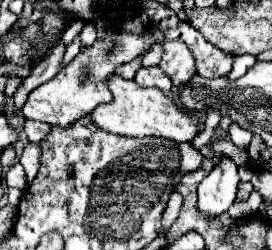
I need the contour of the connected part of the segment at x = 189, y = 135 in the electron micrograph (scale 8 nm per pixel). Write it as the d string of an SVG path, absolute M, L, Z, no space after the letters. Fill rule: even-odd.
M112 75L110 91L114 95L114 101L108 105L100 105L96 107L96 111L92 111L92 121L108 133L118 133L126 137L152 135L152 137L164 137L176 143L192 141L200 133L200 119L184 111L182 107L178 107L174 99L170 99L156 87L150 87L150 89L140 87L136 81L126 81L118 75Z

